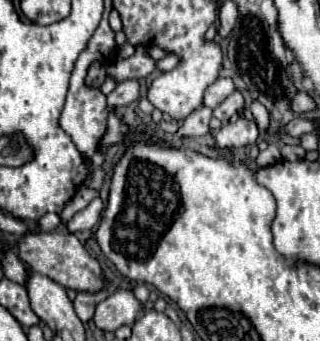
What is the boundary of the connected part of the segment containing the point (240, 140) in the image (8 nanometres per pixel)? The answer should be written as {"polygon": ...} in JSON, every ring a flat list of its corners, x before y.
{"polygon":[[238,118,236,124,226,124,220,128,220,132,216,134,216,144,218,146,228,146,228,148,242,148,248,144,256,144,260,132,256,128,256,122,246,120,246,118]]}

